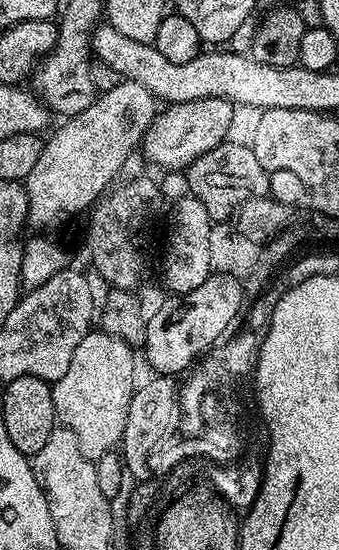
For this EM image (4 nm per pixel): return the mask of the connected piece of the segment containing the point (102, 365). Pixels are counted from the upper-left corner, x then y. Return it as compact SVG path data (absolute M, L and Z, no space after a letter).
M91 329L75 348L67 373L52 384L57 423L75 433L79 453L83 453L83 457L96 461L120 444L127 425L127 409L135 390L133 355L134 348L119 341L119 337Z

